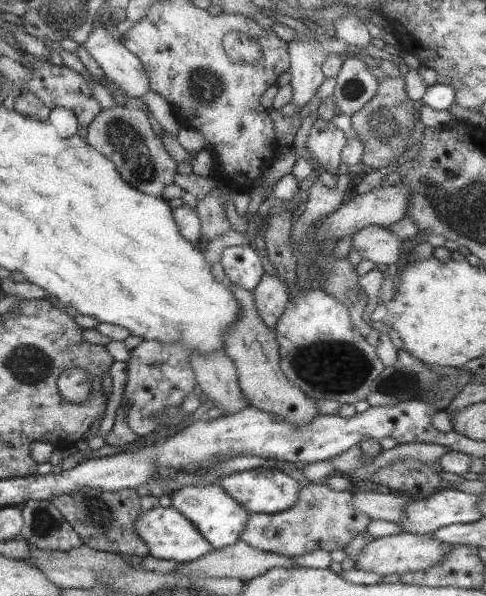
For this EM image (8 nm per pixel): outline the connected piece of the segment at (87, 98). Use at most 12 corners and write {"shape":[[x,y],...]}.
{"shape":[[52,62],[33,69],[22,93],[64,107],[88,127],[102,112],[84,75]]}

